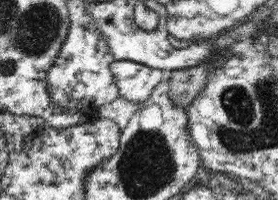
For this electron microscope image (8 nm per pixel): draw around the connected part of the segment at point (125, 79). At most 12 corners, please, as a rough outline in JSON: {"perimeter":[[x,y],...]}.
{"perimeter":[[112,61],[120,97],[142,104],[167,75]]}

